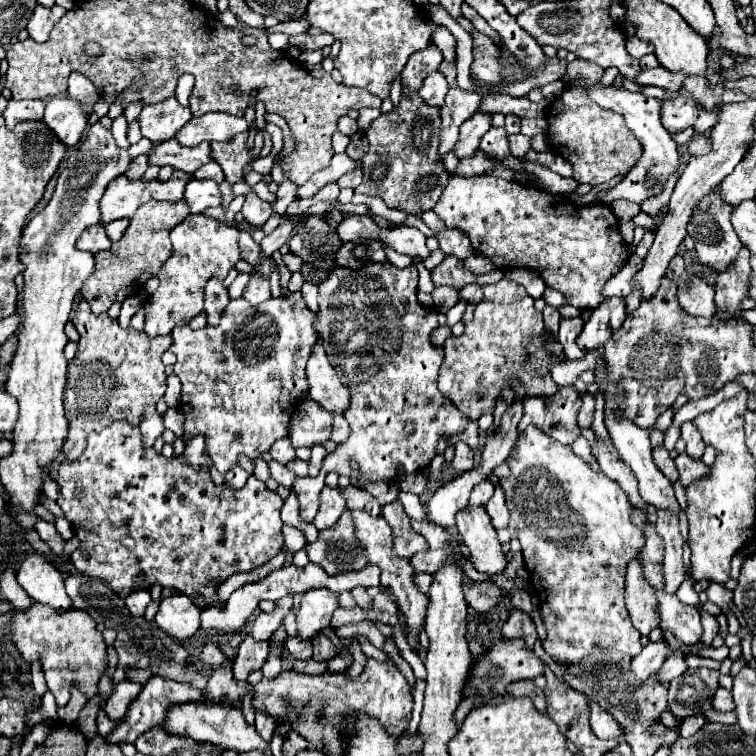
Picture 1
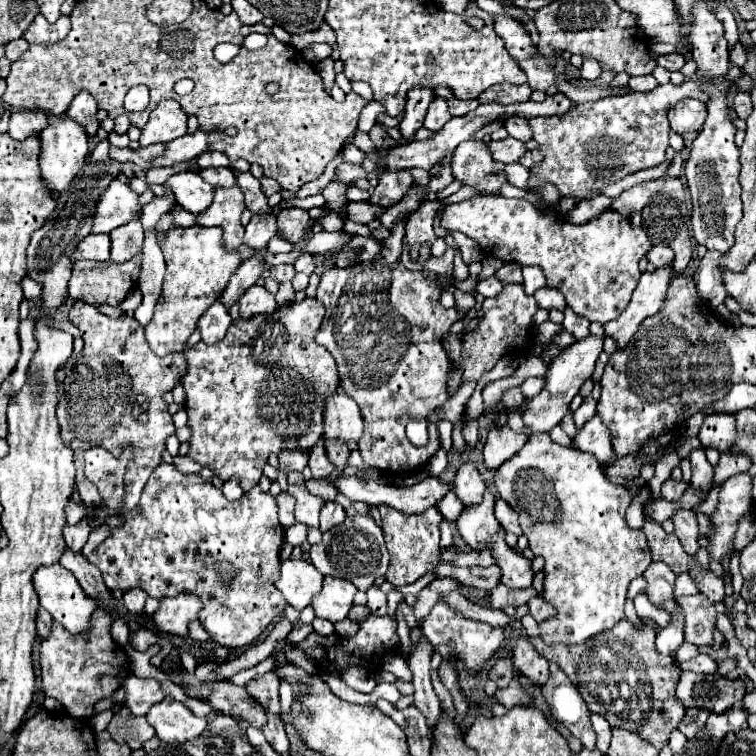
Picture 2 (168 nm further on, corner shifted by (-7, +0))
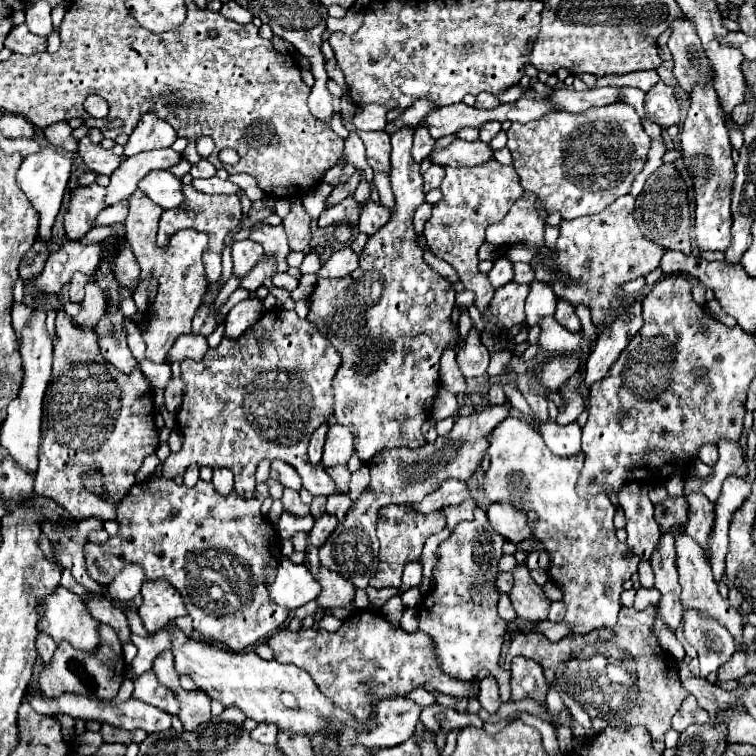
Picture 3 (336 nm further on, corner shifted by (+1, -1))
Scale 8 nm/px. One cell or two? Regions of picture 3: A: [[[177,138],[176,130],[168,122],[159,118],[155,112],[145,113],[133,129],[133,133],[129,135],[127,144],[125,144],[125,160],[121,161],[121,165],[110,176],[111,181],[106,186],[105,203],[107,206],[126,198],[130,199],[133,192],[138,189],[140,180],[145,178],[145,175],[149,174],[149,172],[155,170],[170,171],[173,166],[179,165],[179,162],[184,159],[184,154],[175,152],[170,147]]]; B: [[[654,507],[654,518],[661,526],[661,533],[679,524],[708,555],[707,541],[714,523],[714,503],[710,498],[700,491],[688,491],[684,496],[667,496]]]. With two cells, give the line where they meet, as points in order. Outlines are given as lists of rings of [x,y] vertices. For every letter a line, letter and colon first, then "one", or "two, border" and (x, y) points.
A: two, border (169, 147), (149, 149), (125, 157)
B: two, border (684, 496), (686, 510), (683, 528)

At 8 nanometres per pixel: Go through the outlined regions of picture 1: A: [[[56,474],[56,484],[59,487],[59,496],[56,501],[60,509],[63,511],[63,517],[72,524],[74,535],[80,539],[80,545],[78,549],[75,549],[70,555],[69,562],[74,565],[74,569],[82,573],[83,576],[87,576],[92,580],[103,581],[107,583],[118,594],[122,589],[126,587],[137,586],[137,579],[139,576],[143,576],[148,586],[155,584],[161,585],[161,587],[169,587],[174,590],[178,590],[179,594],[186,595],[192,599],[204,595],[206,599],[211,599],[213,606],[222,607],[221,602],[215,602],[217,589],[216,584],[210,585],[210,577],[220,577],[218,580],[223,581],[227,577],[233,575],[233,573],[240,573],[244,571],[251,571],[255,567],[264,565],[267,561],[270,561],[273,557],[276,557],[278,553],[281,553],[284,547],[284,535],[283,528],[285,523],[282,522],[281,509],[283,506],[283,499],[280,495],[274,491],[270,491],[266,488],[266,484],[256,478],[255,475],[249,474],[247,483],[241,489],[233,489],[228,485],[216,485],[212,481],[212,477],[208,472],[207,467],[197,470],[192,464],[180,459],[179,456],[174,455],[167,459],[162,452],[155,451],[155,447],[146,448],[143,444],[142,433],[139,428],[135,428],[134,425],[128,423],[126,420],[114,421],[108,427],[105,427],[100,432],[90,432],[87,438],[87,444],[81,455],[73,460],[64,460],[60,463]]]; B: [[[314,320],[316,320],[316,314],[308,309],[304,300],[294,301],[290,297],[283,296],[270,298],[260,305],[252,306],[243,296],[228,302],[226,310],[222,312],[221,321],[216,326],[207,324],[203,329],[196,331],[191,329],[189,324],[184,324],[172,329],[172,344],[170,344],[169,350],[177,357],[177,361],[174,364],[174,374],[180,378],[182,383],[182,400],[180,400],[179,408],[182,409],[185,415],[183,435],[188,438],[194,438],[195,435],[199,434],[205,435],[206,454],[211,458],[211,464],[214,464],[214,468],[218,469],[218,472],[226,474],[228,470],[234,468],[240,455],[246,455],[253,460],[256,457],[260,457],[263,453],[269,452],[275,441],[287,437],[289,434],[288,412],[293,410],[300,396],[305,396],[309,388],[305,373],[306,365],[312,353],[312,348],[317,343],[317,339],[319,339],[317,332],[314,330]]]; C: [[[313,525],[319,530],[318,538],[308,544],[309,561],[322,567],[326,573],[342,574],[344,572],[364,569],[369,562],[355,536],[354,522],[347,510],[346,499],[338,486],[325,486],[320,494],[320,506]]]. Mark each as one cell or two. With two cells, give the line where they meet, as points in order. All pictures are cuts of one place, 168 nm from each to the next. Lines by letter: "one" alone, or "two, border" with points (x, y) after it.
A: one
B: one
C: two, border (346, 510), (330, 526), (319, 530)

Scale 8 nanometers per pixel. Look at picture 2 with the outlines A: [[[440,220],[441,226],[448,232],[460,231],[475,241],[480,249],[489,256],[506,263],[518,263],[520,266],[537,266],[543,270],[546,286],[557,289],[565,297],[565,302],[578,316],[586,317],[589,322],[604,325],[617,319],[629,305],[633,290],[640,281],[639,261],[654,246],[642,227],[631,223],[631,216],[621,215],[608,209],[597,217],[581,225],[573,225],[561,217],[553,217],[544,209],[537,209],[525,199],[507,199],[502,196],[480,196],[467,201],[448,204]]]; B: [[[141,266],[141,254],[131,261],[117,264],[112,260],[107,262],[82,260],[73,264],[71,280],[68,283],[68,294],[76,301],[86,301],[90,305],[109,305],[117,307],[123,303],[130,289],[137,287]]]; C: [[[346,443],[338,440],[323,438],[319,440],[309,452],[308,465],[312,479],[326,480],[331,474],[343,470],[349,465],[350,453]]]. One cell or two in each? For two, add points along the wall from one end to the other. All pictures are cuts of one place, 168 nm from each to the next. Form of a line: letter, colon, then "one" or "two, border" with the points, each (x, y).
A: one
B: one
C: two, border (323, 439), (328, 459), (336, 469)

